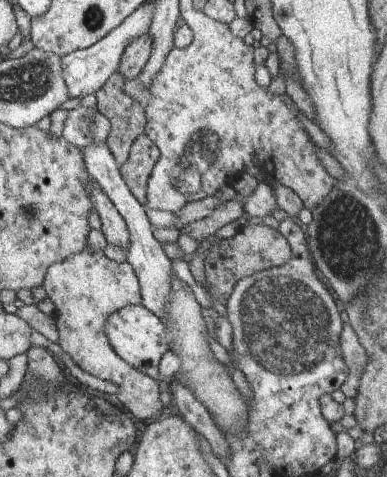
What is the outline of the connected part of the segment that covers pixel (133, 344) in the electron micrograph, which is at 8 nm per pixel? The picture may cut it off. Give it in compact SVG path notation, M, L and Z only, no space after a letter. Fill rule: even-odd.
M129 305L110 314L106 320L106 335L112 349L129 366L134 366L142 374L156 379L158 382L167 384L167 380L160 375L158 365L166 352L170 351L168 346L168 332L160 319L158 319L148 308L142 305Z

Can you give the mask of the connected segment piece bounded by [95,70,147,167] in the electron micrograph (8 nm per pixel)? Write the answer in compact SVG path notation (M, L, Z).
M116 70L106 85L95 94L98 99L96 107L110 122L110 133L106 142L120 167L129 158L134 140L139 135L144 135L147 127L145 109L124 92L124 78L126 76Z

